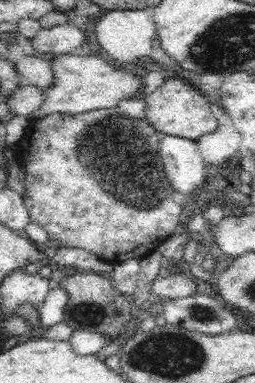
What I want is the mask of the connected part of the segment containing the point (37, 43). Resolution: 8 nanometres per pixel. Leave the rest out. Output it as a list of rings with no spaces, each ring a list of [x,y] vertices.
[[[70,20],[64,25],[54,25],[50,29],[42,27],[32,39],[32,46],[42,54],[59,56],[79,52],[84,41],[86,33]]]

